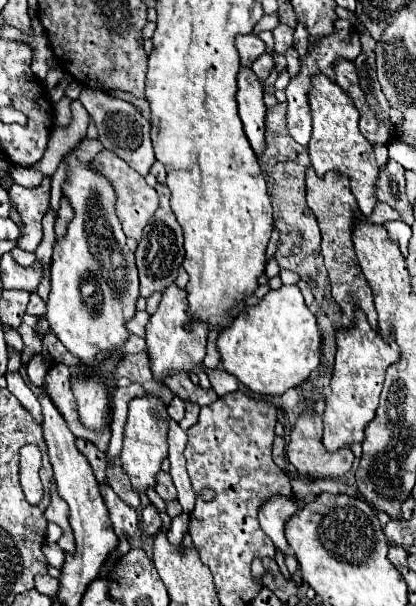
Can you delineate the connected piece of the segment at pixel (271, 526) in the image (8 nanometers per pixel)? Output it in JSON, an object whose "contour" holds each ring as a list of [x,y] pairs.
{"contour":[[[275,496],[269,502],[265,502],[259,510],[262,530],[273,541],[275,548],[283,554],[287,554],[287,550],[289,550],[285,537],[285,524],[297,512],[297,508],[299,508],[299,504],[295,502],[295,498]]]}

